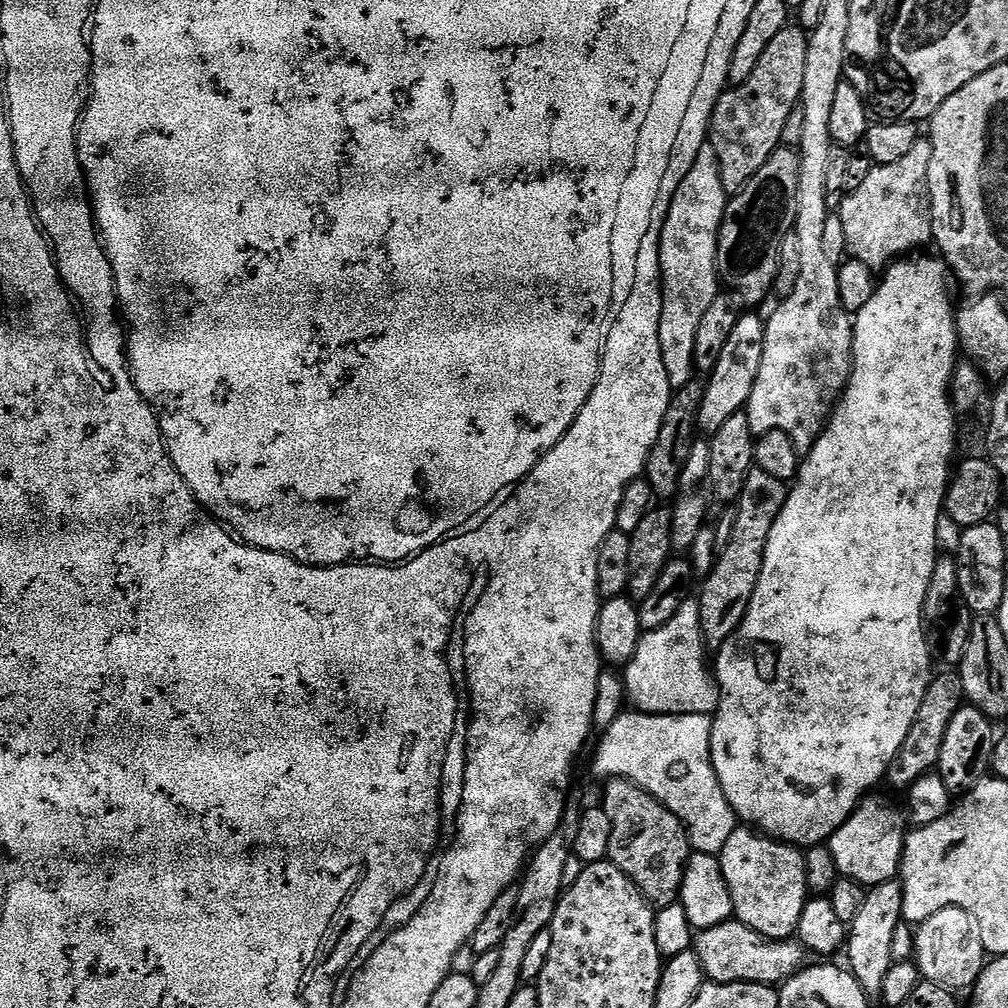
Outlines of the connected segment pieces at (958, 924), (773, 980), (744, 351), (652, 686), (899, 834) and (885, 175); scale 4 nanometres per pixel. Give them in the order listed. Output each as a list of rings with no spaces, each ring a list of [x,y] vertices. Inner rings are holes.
[[[943,908],[915,929],[914,963],[927,983],[949,990],[971,989],[986,963],[986,953],[970,914],[961,908]]]
[[[733,918],[725,924],[697,931],[694,951],[700,968],[709,981],[718,984],[766,984],[783,985],[805,967],[806,949],[795,939],[767,940]]]
[[[741,315],[735,329],[728,333],[727,342],[719,345],[720,357],[712,368],[712,377],[704,384],[704,397],[696,415],[695,427],[701,428],[705,434],[717,432],[726,418],[747,405],[750,390],[756,381],[756,370],[760,366],[760,348],[757,345],[763,341],[764,330],[765,325],[758,317]]]
[[[695,597],[684,601],[668,622],[663,621],[657,629],[645,631],[622,674],[629,707],[653,716],[713,715],[719,704],[719,693],[709,665],[706,666],[703,639],[700,604]]]
[[[874,800],[863,801],[829,837],[826,847],[831,850],[837,873],[861,887],[876,887],[897,879],[900,860],[904,856],[905,817],[896,808]]]
[[[917,139],[916,144],[913,145],[910,151],[904,156],[900,156],[892,164],[876,164],[864,176],[864,181],[857,183],[852,191],[844,197],[844,201],[838,206],[838,215],[842,226],[844,227],[844,234],[846,236],[846,252],[851,259],[860,260],[867,268],[873,270],[880,270],[889,262],[895,261],[897,258],[903,257],[905,254],[911,253],[913,250],[920,250],[923,244],[931,245],[932,239],[932,222],[929,213],[926,211],[926,181],[928,178],[928,159],[930,158],[930,144],[927,139]]]

